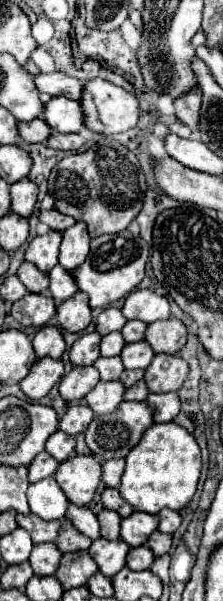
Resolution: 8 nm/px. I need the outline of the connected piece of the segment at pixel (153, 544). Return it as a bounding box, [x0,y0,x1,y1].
[147,531,171,557]

